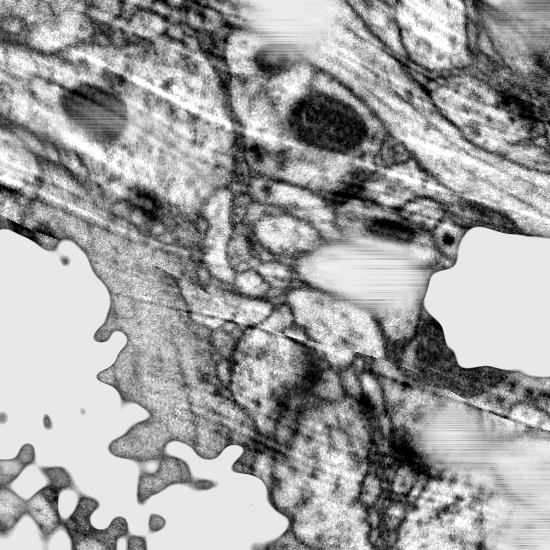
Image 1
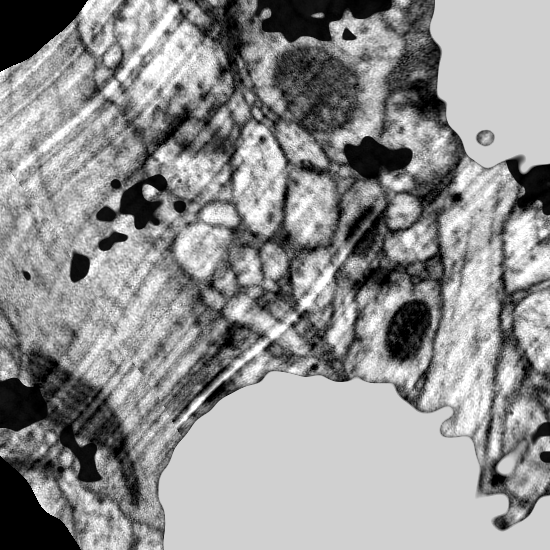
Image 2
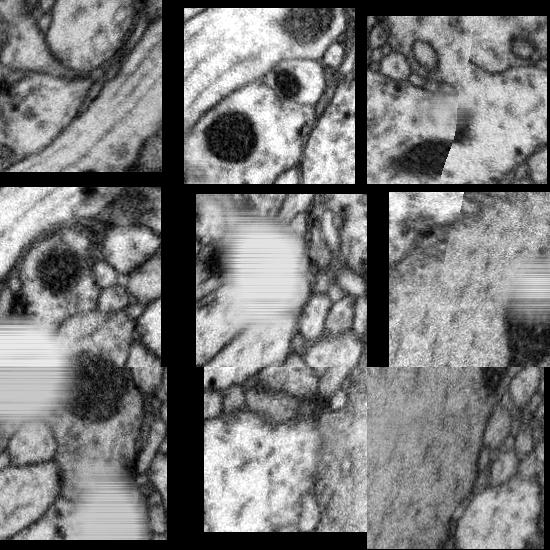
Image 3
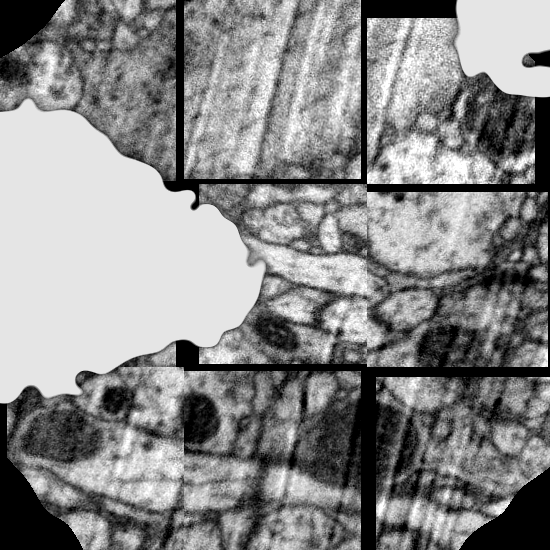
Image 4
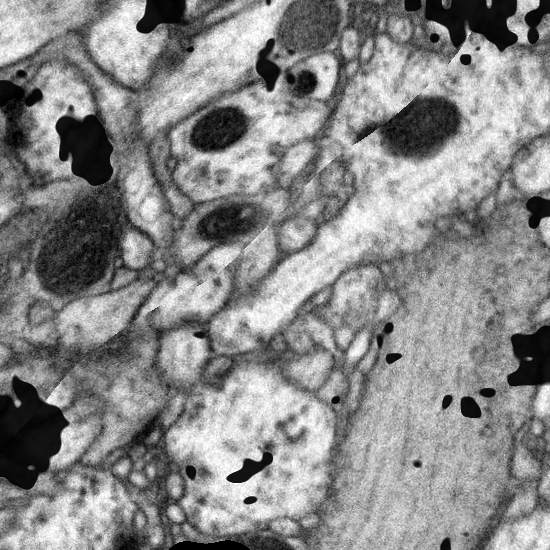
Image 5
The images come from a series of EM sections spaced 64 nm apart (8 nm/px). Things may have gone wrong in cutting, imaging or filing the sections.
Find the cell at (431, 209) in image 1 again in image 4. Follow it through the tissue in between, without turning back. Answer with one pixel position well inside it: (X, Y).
(319, 389)

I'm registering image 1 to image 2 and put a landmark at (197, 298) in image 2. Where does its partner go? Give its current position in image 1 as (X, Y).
(169, 286)

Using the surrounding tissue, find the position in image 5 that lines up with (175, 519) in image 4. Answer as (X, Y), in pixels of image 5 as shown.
(174, 44)

